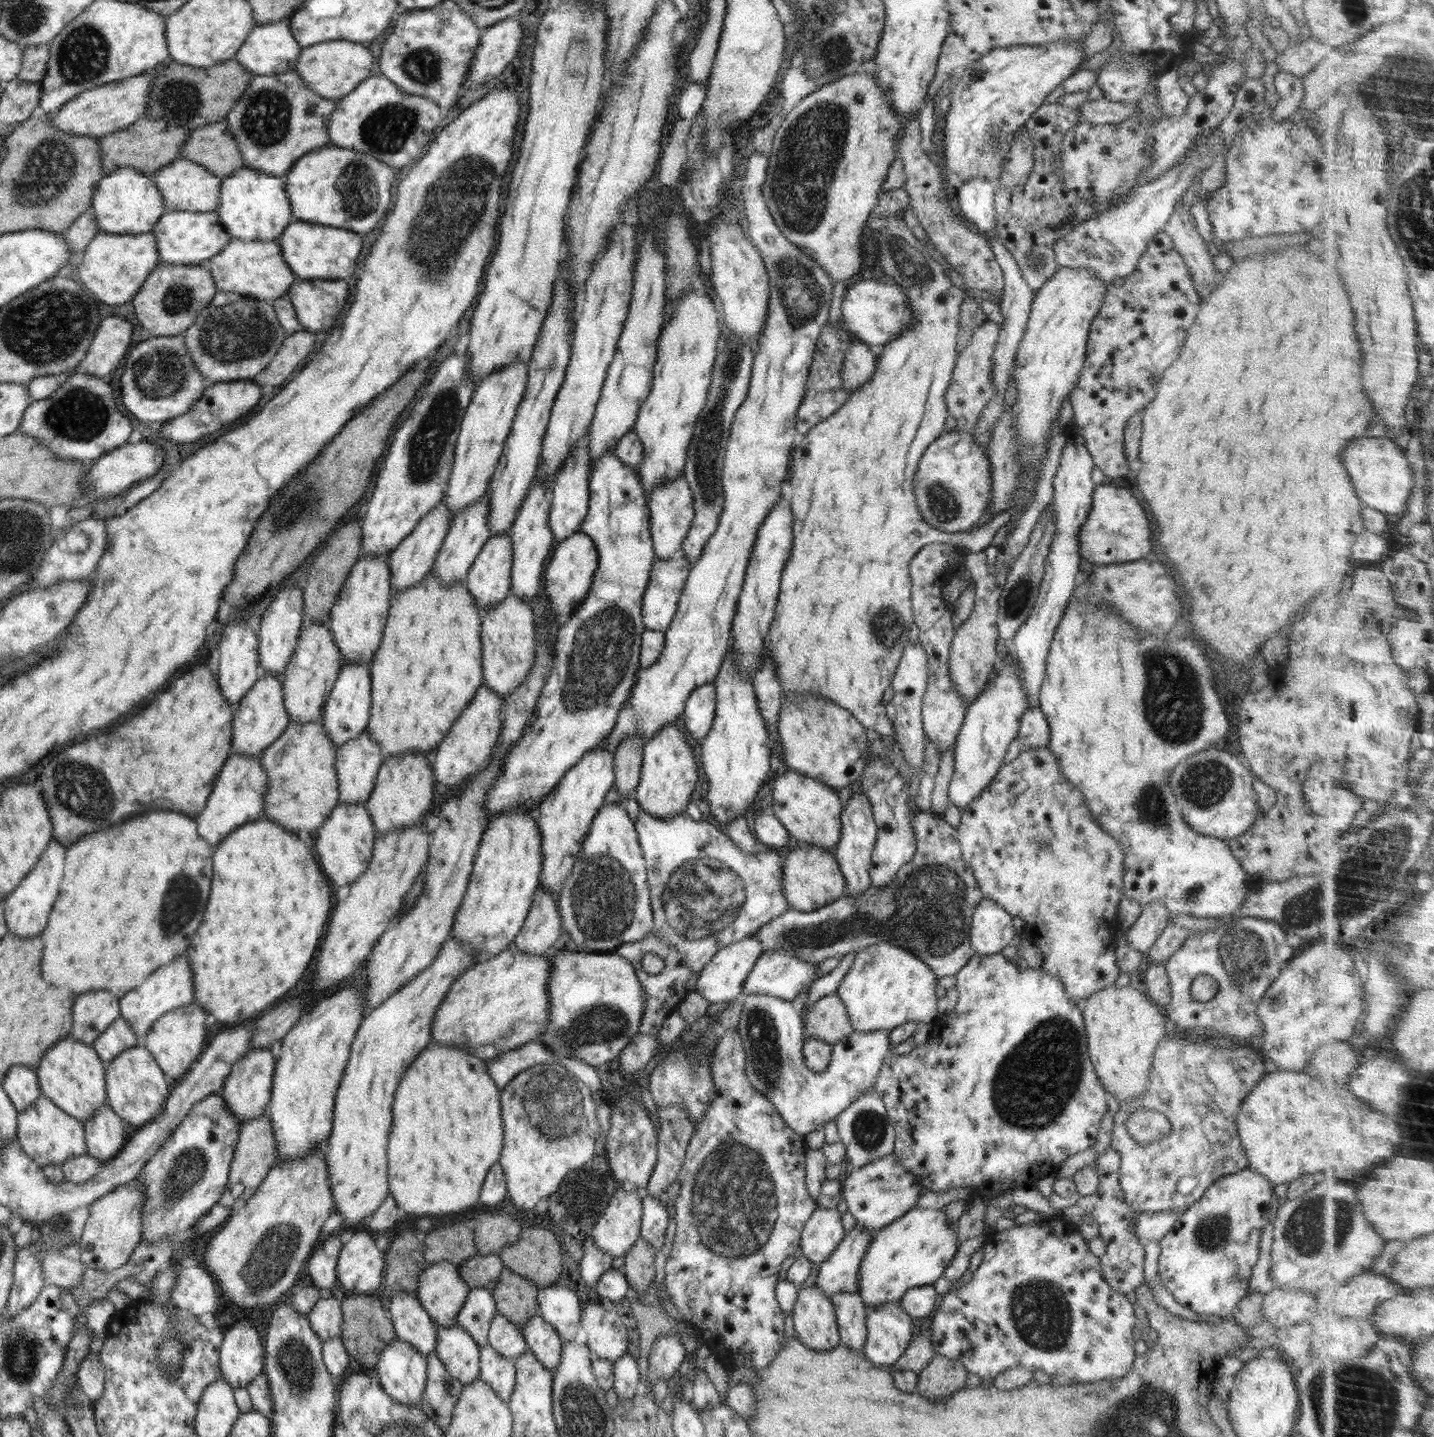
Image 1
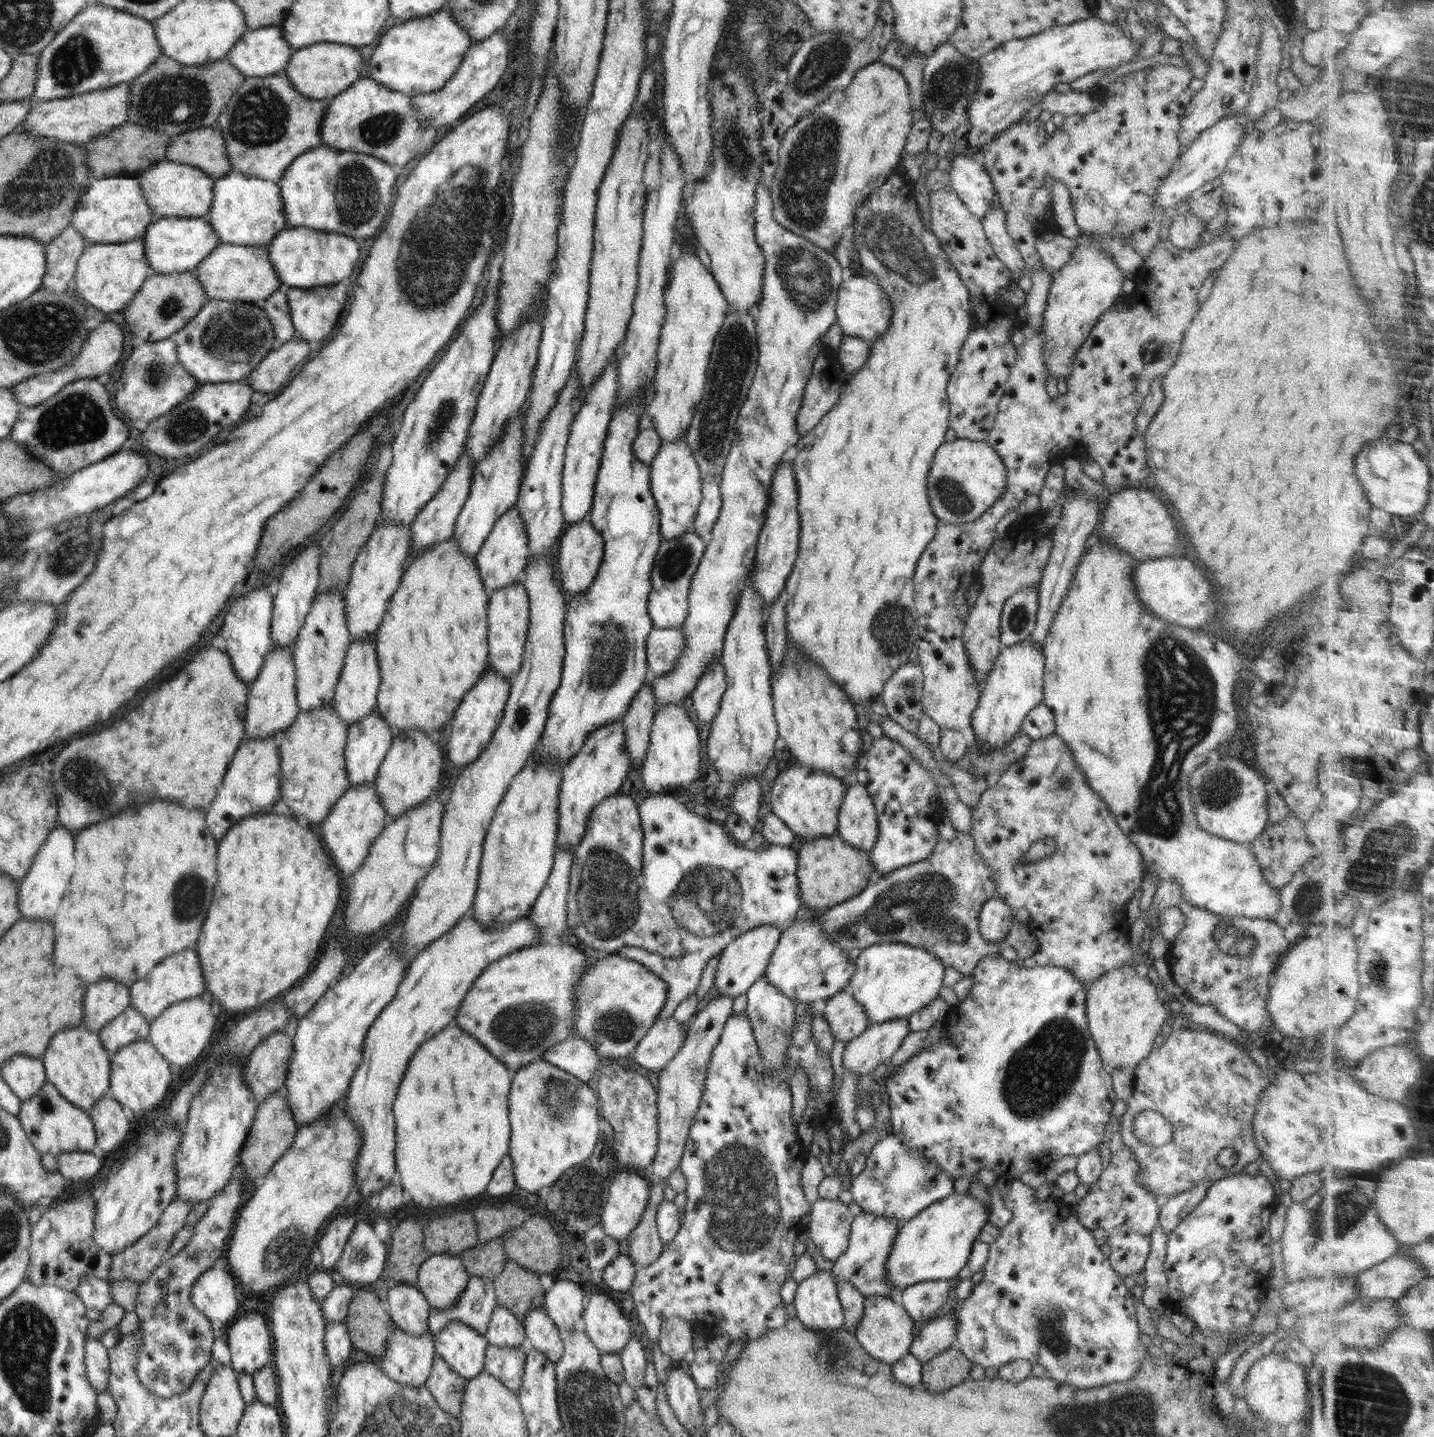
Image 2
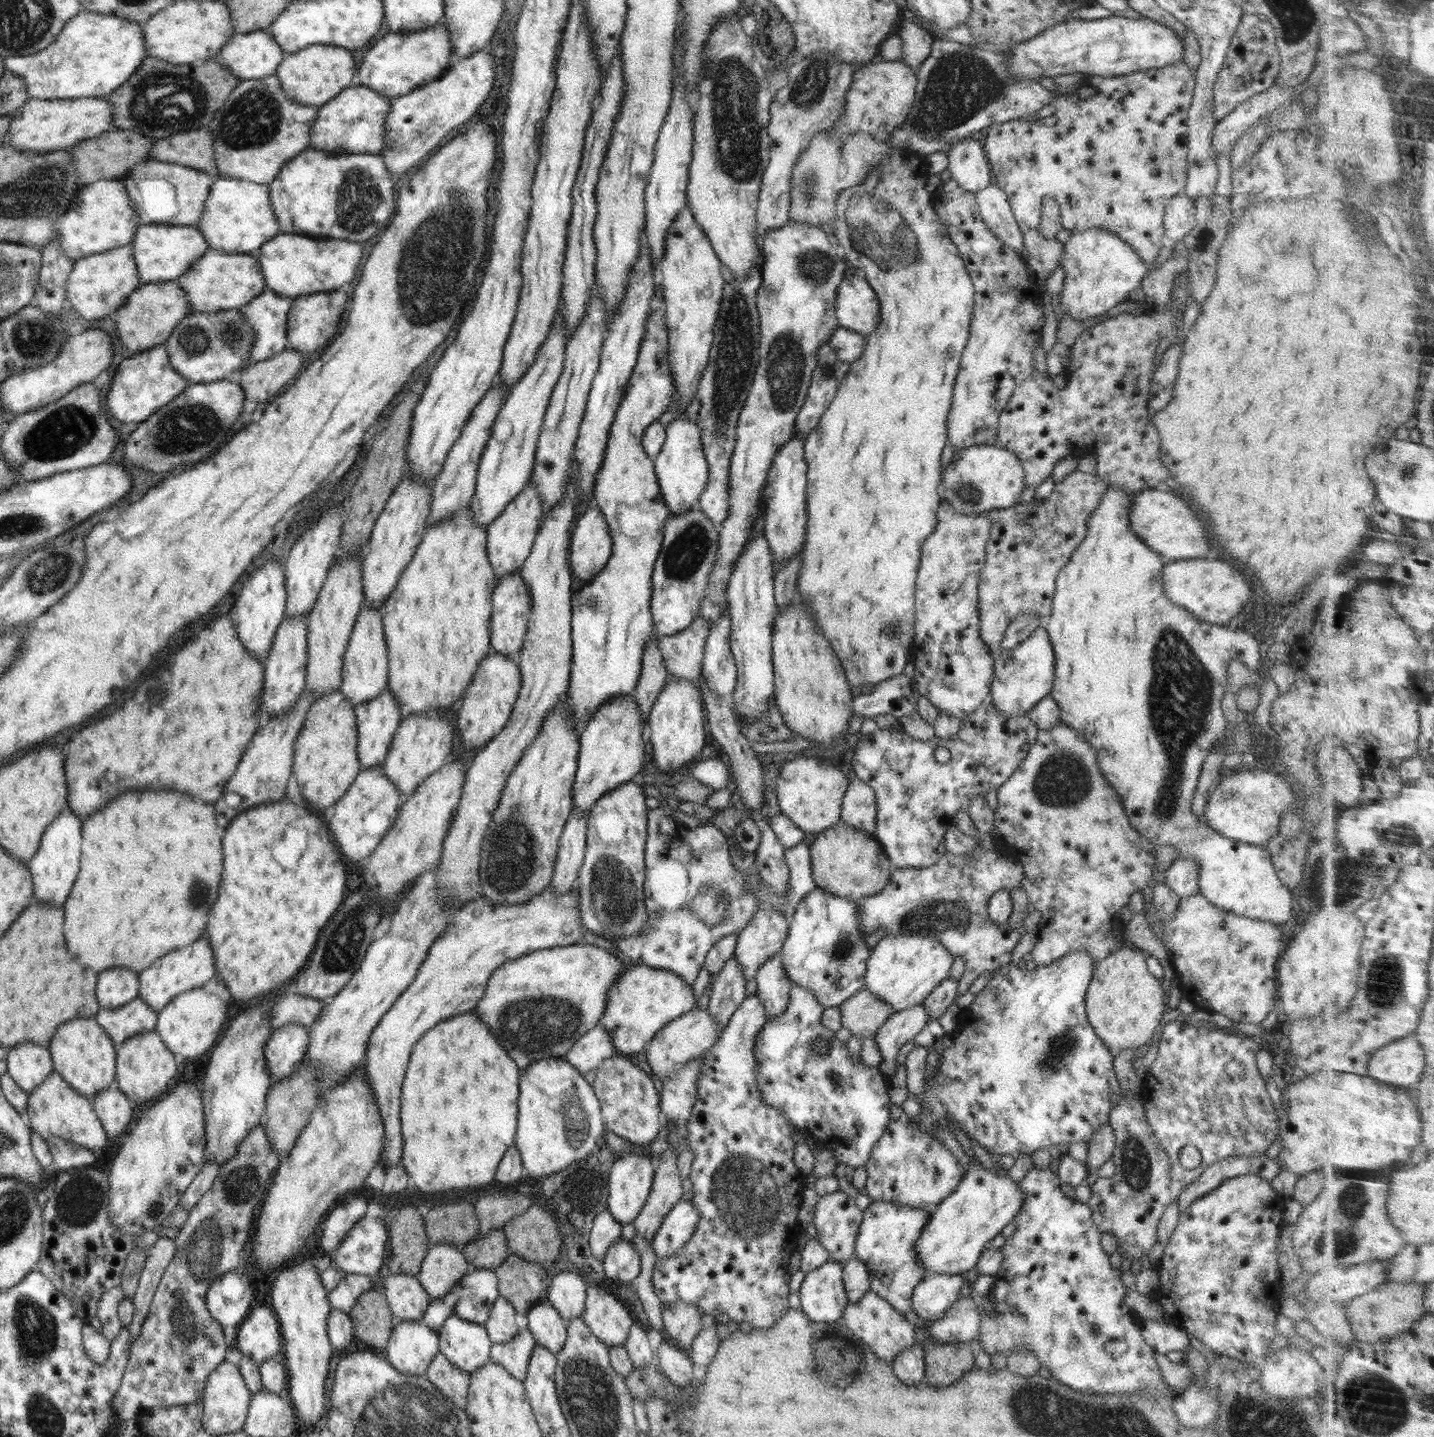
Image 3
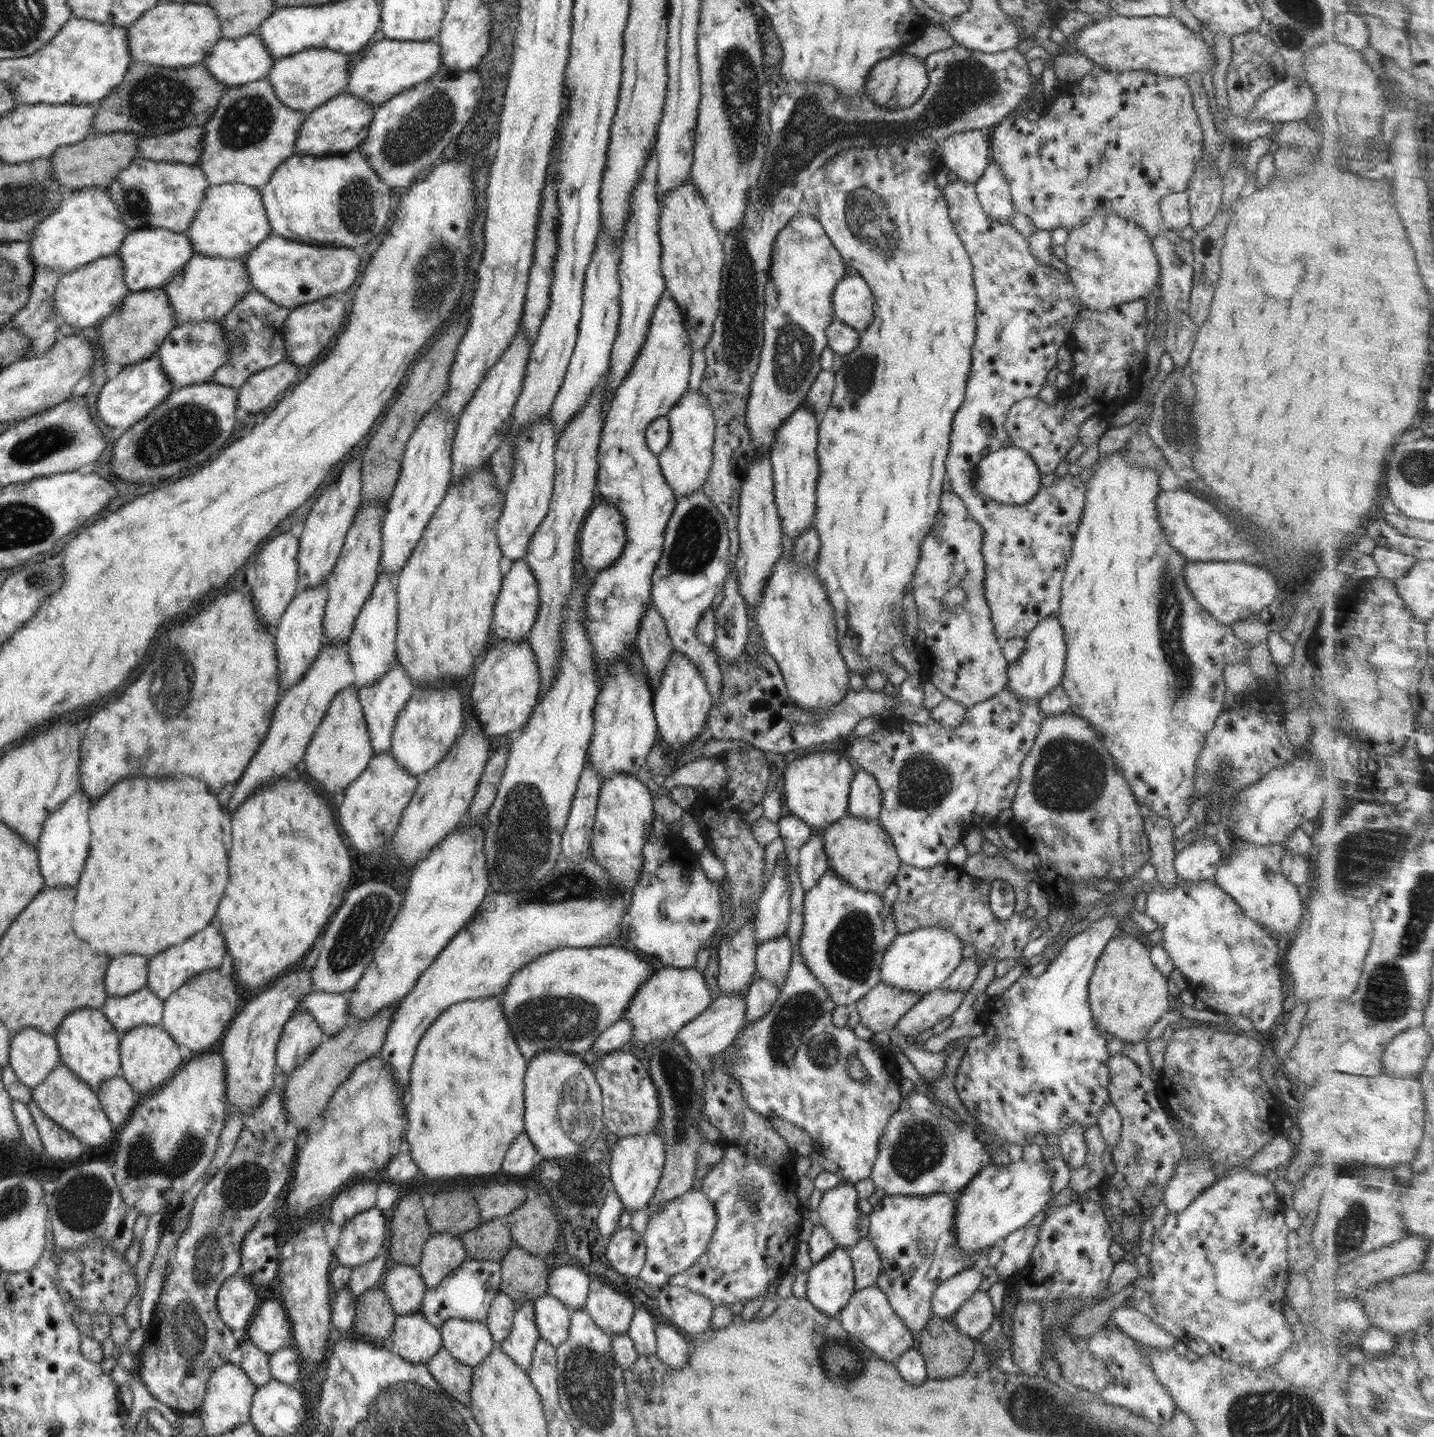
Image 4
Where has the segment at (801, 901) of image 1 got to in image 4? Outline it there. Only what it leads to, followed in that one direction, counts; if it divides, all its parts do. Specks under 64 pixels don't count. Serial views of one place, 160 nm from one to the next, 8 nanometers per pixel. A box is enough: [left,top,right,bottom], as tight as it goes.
[822,815,902,894]

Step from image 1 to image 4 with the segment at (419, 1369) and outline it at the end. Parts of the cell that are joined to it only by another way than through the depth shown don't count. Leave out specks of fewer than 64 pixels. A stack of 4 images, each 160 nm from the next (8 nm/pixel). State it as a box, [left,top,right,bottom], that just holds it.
[391,1313,443,1364]

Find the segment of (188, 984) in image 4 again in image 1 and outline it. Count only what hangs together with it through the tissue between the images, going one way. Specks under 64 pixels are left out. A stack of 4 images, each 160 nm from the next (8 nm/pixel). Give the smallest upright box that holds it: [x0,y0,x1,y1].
[142,1002,208,1082]

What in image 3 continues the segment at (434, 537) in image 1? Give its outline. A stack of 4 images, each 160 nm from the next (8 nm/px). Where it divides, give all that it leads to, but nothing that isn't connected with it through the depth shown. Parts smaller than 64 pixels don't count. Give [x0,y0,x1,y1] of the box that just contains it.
[427,378,508,527]

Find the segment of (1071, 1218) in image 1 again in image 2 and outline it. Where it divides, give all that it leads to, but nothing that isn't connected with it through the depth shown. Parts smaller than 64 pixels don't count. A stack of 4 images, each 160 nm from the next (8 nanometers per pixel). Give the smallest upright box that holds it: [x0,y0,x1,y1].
[1074,1117,1161,1278]

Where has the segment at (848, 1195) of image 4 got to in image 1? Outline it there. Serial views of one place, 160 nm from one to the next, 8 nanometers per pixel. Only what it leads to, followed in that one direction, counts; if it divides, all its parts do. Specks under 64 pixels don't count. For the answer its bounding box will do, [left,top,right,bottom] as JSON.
[799,1208,844,1265]

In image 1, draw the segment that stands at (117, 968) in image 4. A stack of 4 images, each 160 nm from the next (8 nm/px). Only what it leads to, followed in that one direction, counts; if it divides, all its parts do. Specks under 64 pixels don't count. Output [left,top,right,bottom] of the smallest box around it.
[68,990,120,1045]

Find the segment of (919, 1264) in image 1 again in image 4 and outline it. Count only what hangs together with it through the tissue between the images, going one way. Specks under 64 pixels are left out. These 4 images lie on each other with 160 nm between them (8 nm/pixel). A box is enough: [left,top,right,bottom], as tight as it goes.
[955,1157,1053,1255]

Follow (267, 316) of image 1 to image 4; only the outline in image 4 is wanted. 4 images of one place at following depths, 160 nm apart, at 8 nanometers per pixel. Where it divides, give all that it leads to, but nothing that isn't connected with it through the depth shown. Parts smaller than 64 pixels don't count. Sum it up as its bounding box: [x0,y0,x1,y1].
[158,321,229,387]

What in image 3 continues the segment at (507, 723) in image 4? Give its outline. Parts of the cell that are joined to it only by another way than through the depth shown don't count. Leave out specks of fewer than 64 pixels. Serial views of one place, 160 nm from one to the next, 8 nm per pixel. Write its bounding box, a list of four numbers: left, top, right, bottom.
[456,653,521,749]

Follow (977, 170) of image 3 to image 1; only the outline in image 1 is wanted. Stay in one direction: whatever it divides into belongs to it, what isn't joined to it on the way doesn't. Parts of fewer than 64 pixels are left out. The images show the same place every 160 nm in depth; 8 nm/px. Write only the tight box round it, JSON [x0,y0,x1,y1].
[953,178,997,234]

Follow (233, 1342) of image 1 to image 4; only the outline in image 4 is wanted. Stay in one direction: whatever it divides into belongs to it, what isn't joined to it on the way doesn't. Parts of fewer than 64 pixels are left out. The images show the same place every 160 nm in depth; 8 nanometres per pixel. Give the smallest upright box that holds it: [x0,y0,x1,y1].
[247,1301,291,1355]

